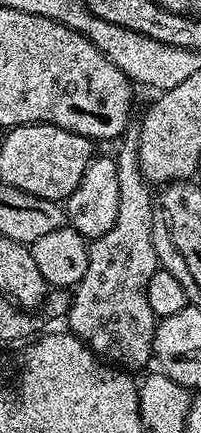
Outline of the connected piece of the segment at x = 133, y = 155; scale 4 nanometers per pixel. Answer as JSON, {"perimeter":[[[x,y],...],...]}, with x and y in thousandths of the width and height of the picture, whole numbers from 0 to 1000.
{"perimeter":[[[667,330],[602,335],[562,367],[582,383],[582,503],[542,540],[448,557],[443,614],[423,642],[363,667],[323,748],[498,831],[677,855],[756,838],[781,746],[731,677],[741,642],[791,621],[781,577],[761,577],[761,434],[692,390],[692,344]]]}

